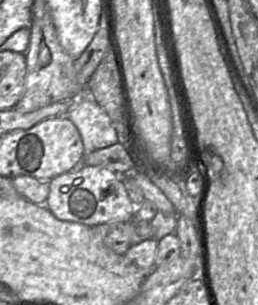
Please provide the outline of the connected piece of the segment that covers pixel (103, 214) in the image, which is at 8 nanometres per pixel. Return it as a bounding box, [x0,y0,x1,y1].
[45,166,136,227]

